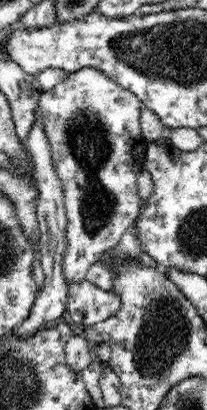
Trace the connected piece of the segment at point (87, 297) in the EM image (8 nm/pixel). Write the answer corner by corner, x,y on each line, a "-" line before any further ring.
85,279
68,285
67,320
76,324
92,326
116,315
121,301
115,293
100,289

